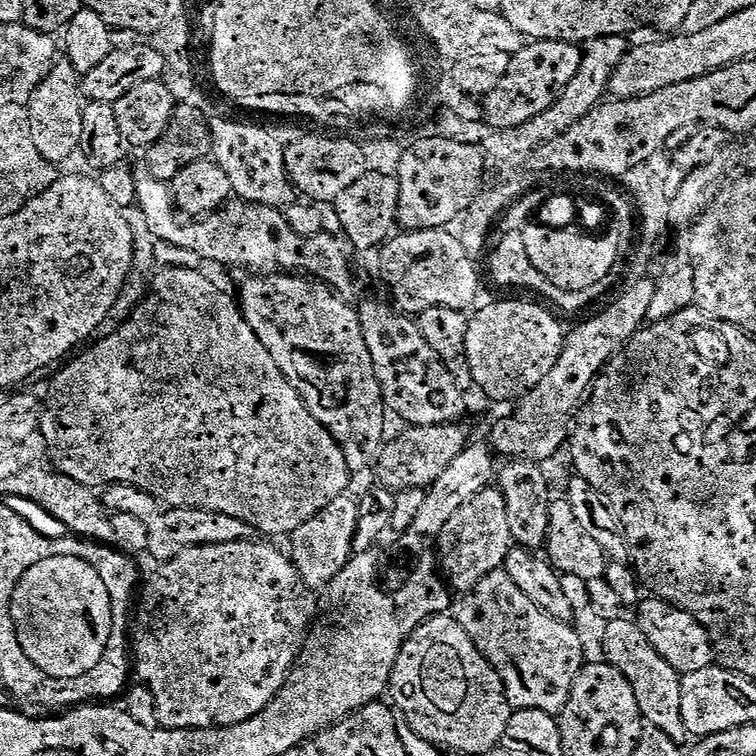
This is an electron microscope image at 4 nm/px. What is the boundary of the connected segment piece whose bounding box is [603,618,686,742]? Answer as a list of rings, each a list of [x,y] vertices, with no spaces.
[[[621,618],[619,620],[610,620],[603,625],[603,628],[603,659],[607,663],[613,664],[624,675],[626,682],[630,682],[630,686],[634,690],[634,698],[638,702],[638,710],[643,723],[654,728],[661,728],[663,732],[670,734],[670,738],[674,738],[678,742],[683,741],[686,733],[680,710],[682,704],[681,673],[676,672],[674,666],[670,666],[670,662],[666,662],[666,658],[662,658],[662,654],[658,654],[658,650],[654,650],[654,646],[650,646],[650,638],[646,638],[646,634],[642,634],[642,630],[638,630],[635,619],[628,618],[627,620],[627,618]]]

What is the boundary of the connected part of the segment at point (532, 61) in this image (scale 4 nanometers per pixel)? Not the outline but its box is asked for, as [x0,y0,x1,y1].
[479,38,570,128]

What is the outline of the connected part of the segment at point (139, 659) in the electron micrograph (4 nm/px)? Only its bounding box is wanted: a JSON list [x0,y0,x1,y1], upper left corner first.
[134,534,318,728]

